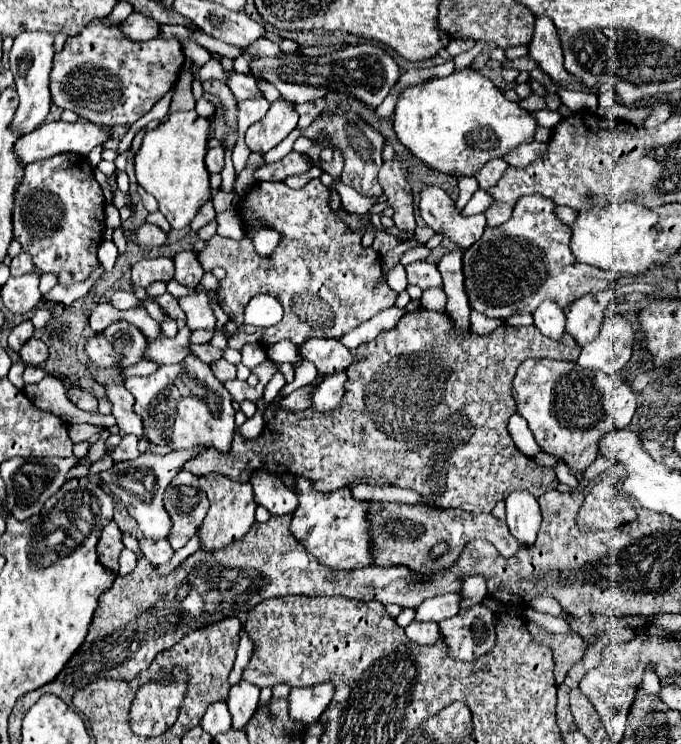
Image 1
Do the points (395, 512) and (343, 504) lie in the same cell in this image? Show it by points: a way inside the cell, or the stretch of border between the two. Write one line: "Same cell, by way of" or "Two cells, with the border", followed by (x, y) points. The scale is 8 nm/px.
Two cells, with the border (367, 500), (367, 502), (369, 503), (368, 518), (370, 522), (369, 542), (372, 543), (373, 566)

